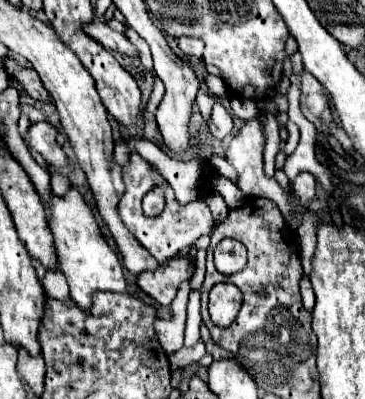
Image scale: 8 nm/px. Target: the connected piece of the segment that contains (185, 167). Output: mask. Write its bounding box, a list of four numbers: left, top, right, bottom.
[126,138,204,204]

